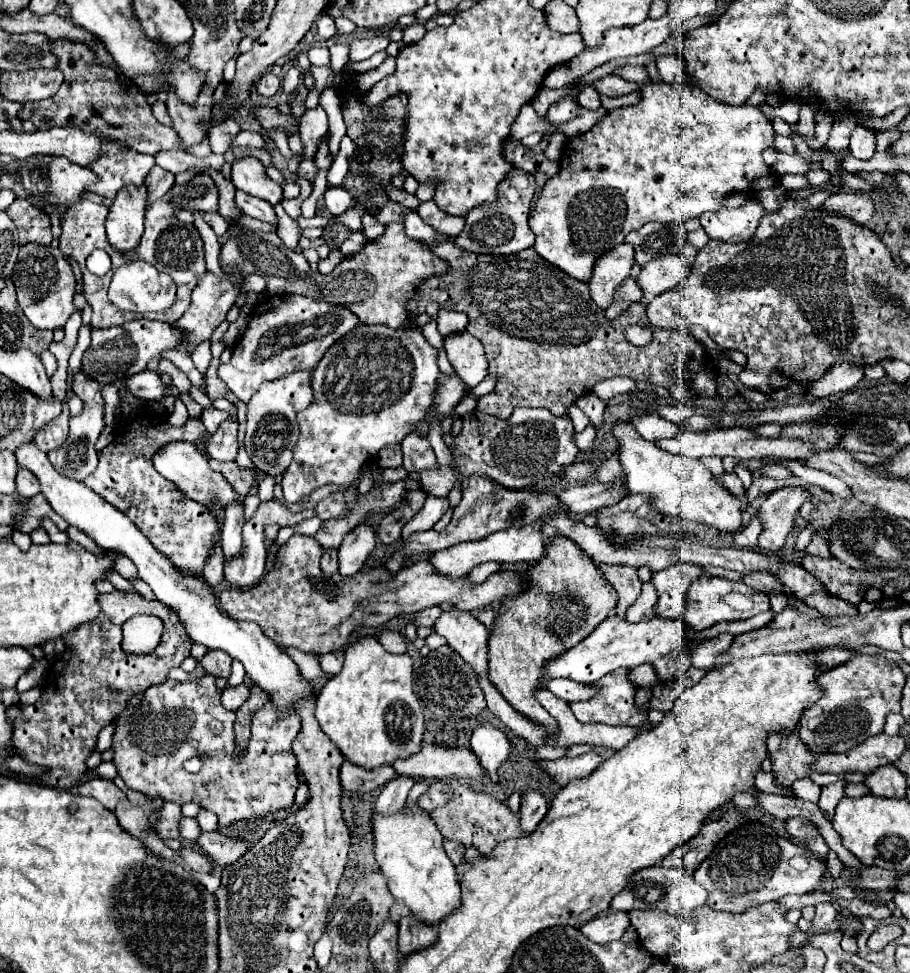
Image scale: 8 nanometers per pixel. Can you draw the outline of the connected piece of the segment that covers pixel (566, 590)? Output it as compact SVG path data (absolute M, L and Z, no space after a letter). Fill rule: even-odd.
M558 538L548 544L546 556L532 568L532 588L528 590L530 592L524 592L524 596L516 596L516 600L508 600L508 604L502 604L498 610L496 630L494 634L490 634L488 640L488 676L490 682L498 688L498 692L508 700L508 704L512 704L514 710L518 710L528 720L544 726L546 732L554 736L560 728L536 698L536 690L542 688L544 664L580 644L580 640L584 640L600 622L612 616L612 610L616 608L616 592L610 584L604 582L594 562L588 560L584 552L576 548L576 544L568 544L568 540Z

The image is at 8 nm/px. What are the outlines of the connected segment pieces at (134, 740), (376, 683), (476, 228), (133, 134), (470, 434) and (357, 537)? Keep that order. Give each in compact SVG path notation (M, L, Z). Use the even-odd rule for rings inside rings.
M206 674L194 682L174 682L166 680L164 684L152 686L144 692L144 702L138 708L124 708L124 712L116 718L116 734L114 734L114 762L118 766L118 774L126 782L126 786L136 788L152 798L162 798L164 802L198 802L210 812L218 816L220 826L230 826L242 820L264 818L270 812L286 810L294 804L294 794L298 790L296 778L296 756L292 752L292 740L300 732L300 718L296 712L288 712L282 716L272 702L262 708L252 720L252 736L248 740L246 750L238 756L234 742L234 712L226 710L220 702L220 690L214 684L214 676ZM204 754L204 766L198 774L188 774L182 764L186 758L194 758Z
M364 636L344 650L344 668L332 676L316 700L322 732L342 750L344 758L366 770L410 758L422 748L424 716L414 696L414 670L408 654L390 654L376 636Z
M512 170L498 188L498 200L482 204L466 216L466 226L454 244L474 254L516 254L534 246L534 232L528 226L530 204L534 196L534 176L524 170Z
M66 38L50 40L50 50L58 58L58 70L64 74L64 82L56 96L24 104L24 108L18 112L20 120L30 120L38 130L50 130L56 126L82 128L90 134L120 140L128 148L142 154L156 154L164 148L176 148L176 132L172 132L168 126L162 126L154 118L152 108L146 102L146 94L132 84L132 80L98 62L96 52L88 44Z
M516 408L508 420L474 410L462 416L462 430L454 438L450 454L460 478L480 472L482 476L492 476L504 488L530 490L542 480L554 478L564 464L576 460L578 448L572 442L572 434L572 420L568 416L558 418L546 408Z
M368 524L356 526L338 548L340 558L340 574L342 576L354 576L362 564L366 562L368 554L374 550L374 530Z

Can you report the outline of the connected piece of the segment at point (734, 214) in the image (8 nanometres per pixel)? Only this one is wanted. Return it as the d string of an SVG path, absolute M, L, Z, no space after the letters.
M750 200L740 208L720 208L720 212L704 212L700 224L710 240L748 242L752 240L764 208L758 200Z

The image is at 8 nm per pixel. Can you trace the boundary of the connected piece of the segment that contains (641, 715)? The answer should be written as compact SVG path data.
M620 668L608 676L604 676L602 680L598 680L596 684L600 686L600 692L586 702L572 702L570 708L572 712L578 716L580 722L600 722L600 724L610 724L610 726L640 726L647 721L648 709L640 708L634 700L636 696L636 684L628 678L628 668Z

